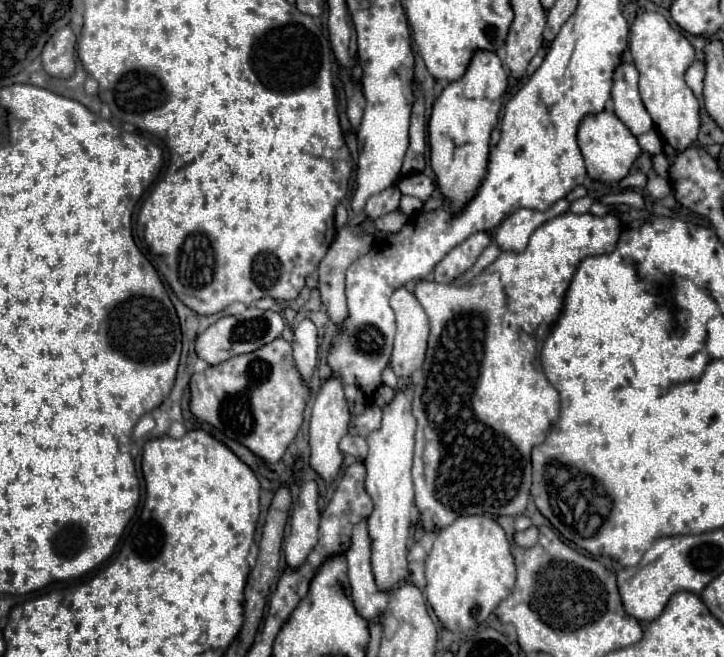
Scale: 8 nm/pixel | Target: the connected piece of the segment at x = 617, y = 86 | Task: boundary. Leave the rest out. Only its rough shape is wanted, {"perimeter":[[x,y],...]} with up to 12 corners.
{"perimeter":[[638,71],[614,73],[614,115],[634,137],[654,131],[638,93]]}

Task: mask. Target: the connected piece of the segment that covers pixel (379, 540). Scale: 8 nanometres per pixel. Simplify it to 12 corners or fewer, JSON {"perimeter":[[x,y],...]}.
{"perimeter":[[406,391],[366,437],[370,563],[408,579],[416,421]]}

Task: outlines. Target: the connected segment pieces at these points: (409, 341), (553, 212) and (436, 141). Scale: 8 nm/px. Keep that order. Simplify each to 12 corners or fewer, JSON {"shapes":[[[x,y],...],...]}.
{"shapes":[[[404,287],[390,305],[398,323],[390,365],[408,379],[424,361],[430,323]],[[566,199],[548,211],[518,209],[496,229],[502,251],[524,251],[542,223],[566,213]],[[492,51],[436,99],[430,165],[458,213],[486,175],[508,73]]]}

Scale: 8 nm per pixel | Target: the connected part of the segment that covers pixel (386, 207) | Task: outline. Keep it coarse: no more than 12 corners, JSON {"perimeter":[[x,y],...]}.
{"perimeter":[[396,185],[370,197],[366,217],[378,219],[396,211],[400,189]]}

